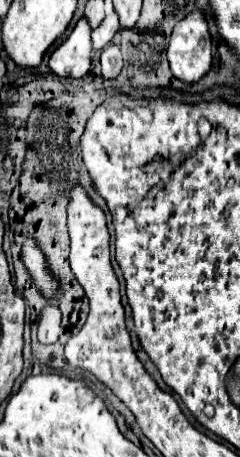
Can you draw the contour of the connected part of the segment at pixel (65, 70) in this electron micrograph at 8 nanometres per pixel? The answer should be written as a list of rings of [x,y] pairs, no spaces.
[[[82,17],[72,33],[50,55],[50,69],[60,77],[84,77],[92,67],[92,29]]]

